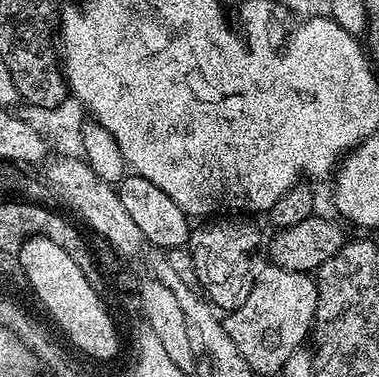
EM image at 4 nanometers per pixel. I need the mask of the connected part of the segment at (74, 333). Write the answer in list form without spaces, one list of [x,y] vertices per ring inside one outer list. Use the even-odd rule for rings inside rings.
[[[31,237],[22,245],[16,256],[22,263],[26,275],[28,290],[37,294],[37,299],[49,310],[57,327],[93,361],[109,361],[117,351],[118,324],[107,309],[102,309],[97,300],[102,292],[91,289],[91,281],[83,277],[83,269],[75,265],[74,259],[67,255],[67,249],[59,249],[55,241],[47,241],[47,237]]]

